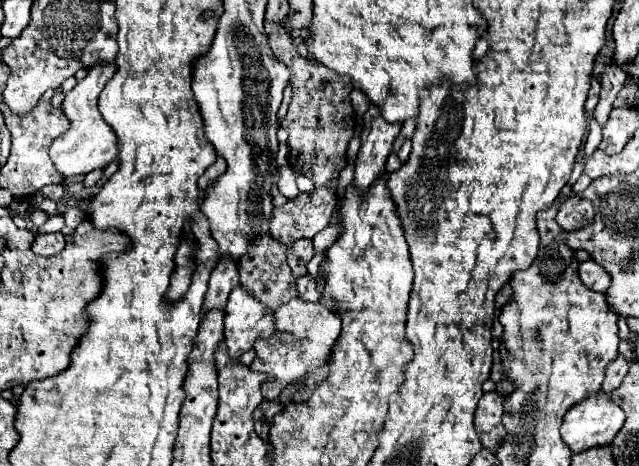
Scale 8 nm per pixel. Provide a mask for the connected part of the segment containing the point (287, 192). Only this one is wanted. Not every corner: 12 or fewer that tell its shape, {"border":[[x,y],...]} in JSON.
{"border":[[290,166],[278,168],[278,190],[286,198],[298,196],[296,172]]}

